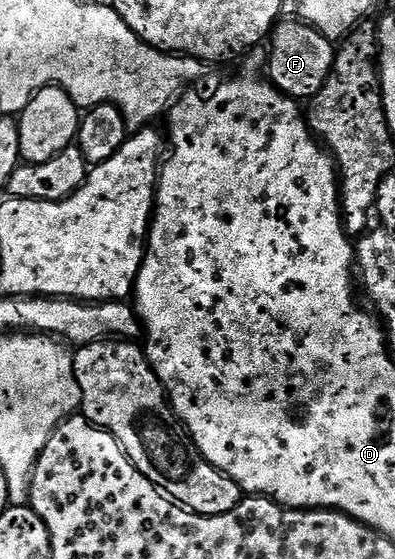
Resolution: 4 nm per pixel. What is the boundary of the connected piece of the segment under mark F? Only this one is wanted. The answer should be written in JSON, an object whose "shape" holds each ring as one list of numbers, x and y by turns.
{"shape":[[278,21,274,26,271,41,267,46,267,78,289,98,311,100,321,91,331,72,335,46,327,36,320,34,315,27,306,22,285,21]]}

